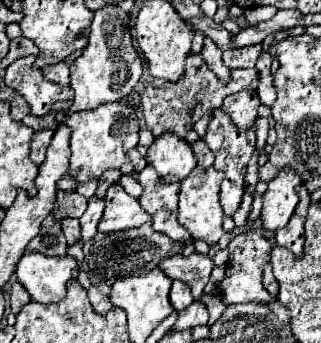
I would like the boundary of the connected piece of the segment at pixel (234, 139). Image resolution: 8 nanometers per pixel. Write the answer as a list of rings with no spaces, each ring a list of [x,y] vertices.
[[[216,109],[212,113],[212,121],[208,125],[208,131],[204,135],[204,141],[206,141],[206,145],[216,155],[214,167],[218,171],[224,171],[226,173],[226,177],[222,181],[222,191],[220,191],[220,205],[222,205],[224,215],[232,217],[238,211],[240,203],[242,203],[242,195],[244,195],[244,175],[246,175],[248,159],[252,157],[252,151],[256,151],[256,131],[254,131],[254,125],[248,127],[248,129],[238,129],[236,125],[232,125],[232,119],[222,109]]]

